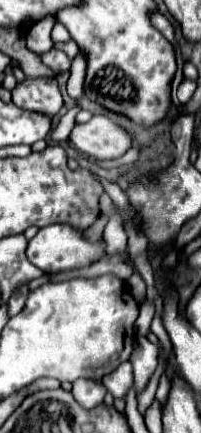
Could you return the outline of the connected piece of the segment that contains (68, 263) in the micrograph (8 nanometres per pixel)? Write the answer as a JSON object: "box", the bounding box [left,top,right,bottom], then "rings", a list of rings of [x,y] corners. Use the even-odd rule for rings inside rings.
{"box":[26,224,106,274],"rings":[[[52,224],[38,230],[38,234],[30,240],[30,248],[26,250],[26,256],[34,266],[44,270],[46,274],[52,274],[56,270],[78,270],[78,268],[90,266],[98,262],[104,252],[106,252],[104,238],[98,242],[92,242],[86,238],[84,230],[80,228],[74,228],[70,224]]]}

